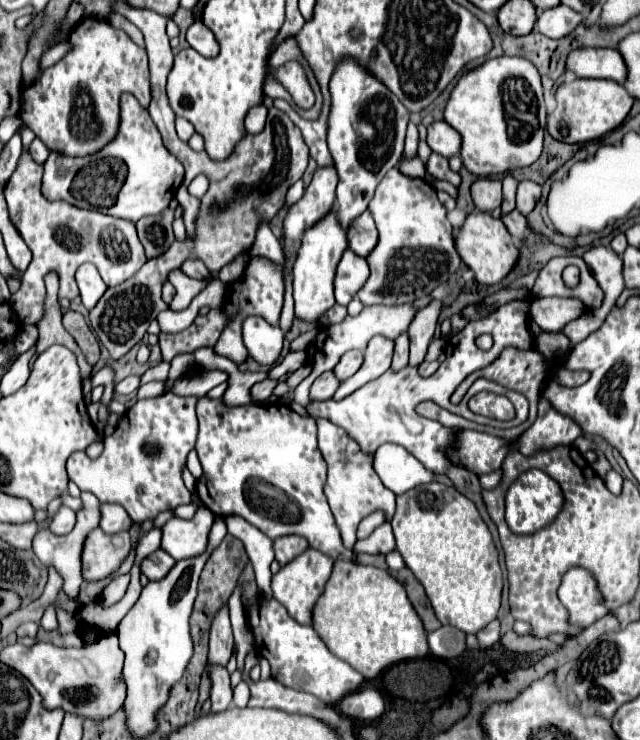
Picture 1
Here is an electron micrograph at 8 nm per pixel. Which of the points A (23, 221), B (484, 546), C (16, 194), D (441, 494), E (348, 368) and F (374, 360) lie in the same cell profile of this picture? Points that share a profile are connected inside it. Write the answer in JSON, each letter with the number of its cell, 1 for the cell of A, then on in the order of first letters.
{"A":1,"B":2,"C":1,"D":2,"E":3,"F":4}

